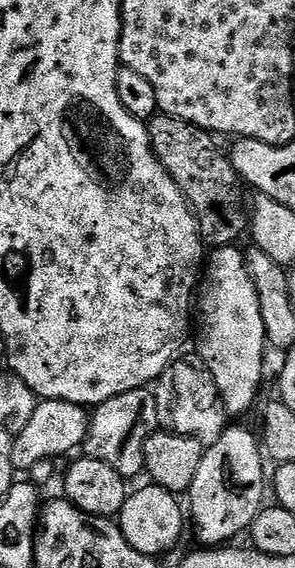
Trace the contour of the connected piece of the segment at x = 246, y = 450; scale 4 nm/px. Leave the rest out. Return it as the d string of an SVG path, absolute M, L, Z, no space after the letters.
M232 426L226 429L222 436L218 437L202 453L199 471L190 485L188 499L188 512L192 514L194 532L203 547L216 548L225 545L226 542L238 535L245 533L249 526L262 510L264 505L264 466L262 464L262 448L257 435L247 427Z

